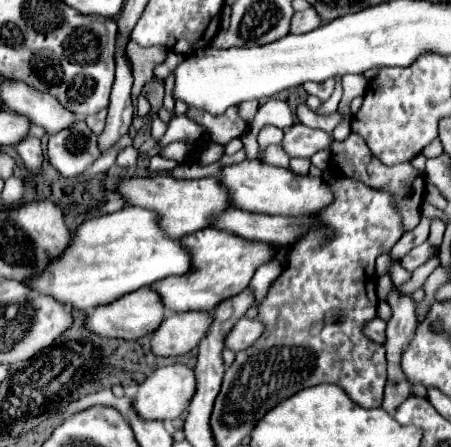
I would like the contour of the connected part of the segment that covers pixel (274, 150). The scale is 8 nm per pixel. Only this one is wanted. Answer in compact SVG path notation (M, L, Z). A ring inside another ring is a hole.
M268 146L268 150L264 152L264 162L272 164L272 166L288 168L288 160L290 160L290 156L280 146Z

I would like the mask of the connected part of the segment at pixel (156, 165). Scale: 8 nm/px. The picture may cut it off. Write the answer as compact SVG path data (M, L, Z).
M156 154L156 156L150 160L150 170L152 170L152 172L156 172L156 170L172 170L176 164L178 164L176 160L168 160L168 158Z

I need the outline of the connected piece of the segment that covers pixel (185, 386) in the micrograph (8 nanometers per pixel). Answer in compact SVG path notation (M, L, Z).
M184 364L164 366L152 372L144 382L138 384L138 390L132 398L132 408L142 420L174 420L182 414L186 404L194 394L194 370L186 368Z

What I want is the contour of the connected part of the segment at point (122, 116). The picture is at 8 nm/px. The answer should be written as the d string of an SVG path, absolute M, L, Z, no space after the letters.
M116 42L116 76L114 76L114 86L110 94L110 106L108 106L108 118L106 118L106 128L100 134L100 150L110 148L120 136L124 136L130 128L132 116L134 116L134 106L130 102L130 88L132 88L132 70L128 66L128 60L124 58L122 46Z

